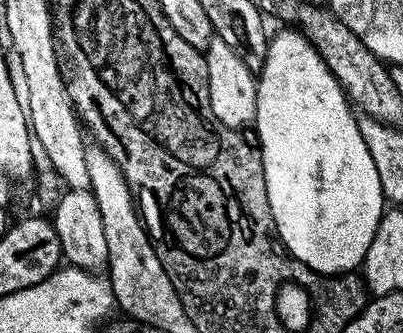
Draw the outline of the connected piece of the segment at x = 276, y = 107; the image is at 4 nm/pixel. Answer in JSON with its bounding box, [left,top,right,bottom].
[253,27,385,275]

